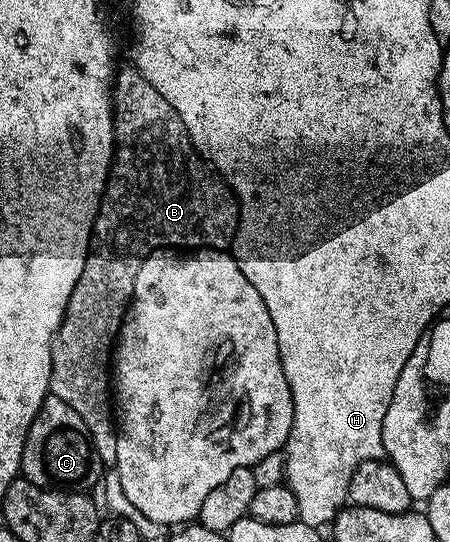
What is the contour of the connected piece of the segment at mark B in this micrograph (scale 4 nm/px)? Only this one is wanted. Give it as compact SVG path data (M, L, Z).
M129 66L129 68L123 69L122 72L120 69L116 73L111 95L113 98L113 135L116 144L115 159L110 167L109 181L105 183L105 193L101 195L101 206L93 223L93 239L85 258L83 274L79 274L79 282L75 282L75 290L69 292L67 310L61 318L61 326L53 339L53 345L51 346L51 382L49 383L50 393L59 397L63 402L67 402L67 406L71 406L71 410L75 410L75 414L79 414L79 418L83 418L83 426L87 426L98 461L105 466L113 466L117 463L118 427L115 423L115 401L111 395L111 357L115 351L117 334L121 330L121 325L125 323L127 305L132 299L135 274L141 267L143 253L148 254L158 250L196 250L199 248L228 249L237 236L237 218L239 215L237 197L233 195L232 188L193 151L193 143L189 141L187 130L183 126L183 122L175 114L173 107L167 102L167 98L163 98L163 94L159 94L159 90L155 90L155 86L151 86L151 82L147 82L147 78L143 78L143 74L138 72L136 67Z

